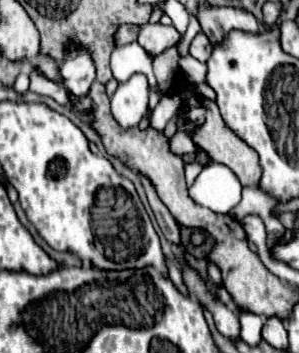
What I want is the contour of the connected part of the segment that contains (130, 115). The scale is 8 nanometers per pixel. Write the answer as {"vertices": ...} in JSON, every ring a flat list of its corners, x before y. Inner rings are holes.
{"vertices":[[135,73,129,81,121,83,111,97,111,113,121,127,129,129,139,125,149,107,149,85,147,77]]}

